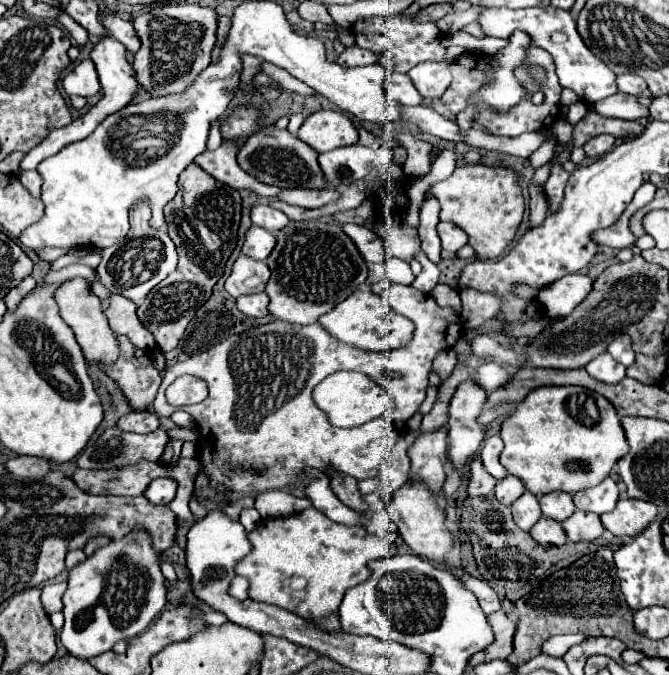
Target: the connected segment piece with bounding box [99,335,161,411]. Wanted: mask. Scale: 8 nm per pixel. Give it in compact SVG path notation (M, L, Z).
M123 335L117 341L117 361L111 365L99 363L99 369L117 383L133 411L147 411L161 385L161 373L153 365L153 349L137 349Z

